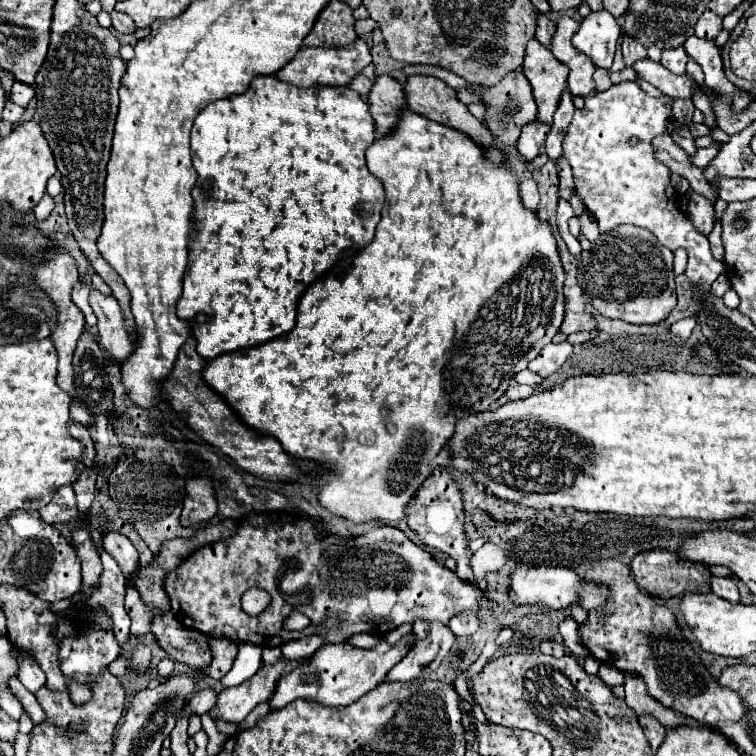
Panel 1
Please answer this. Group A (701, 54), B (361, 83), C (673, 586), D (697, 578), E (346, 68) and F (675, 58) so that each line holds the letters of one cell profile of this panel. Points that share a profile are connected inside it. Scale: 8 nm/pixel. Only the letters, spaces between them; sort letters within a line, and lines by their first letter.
A
B
C D
E
F

